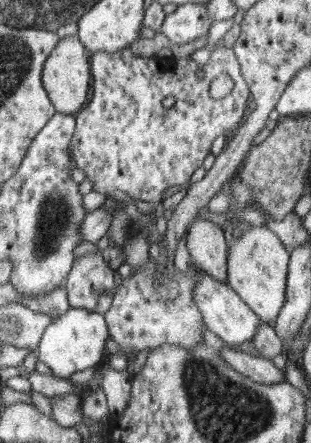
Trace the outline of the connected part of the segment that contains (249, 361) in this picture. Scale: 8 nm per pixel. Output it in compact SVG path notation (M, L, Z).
M231 347L223 348L217 353L220 353L220 359L224 360L224 363L257 383L274 384L286 381L285 373L269 359L254 357L240 350L232 350Z

